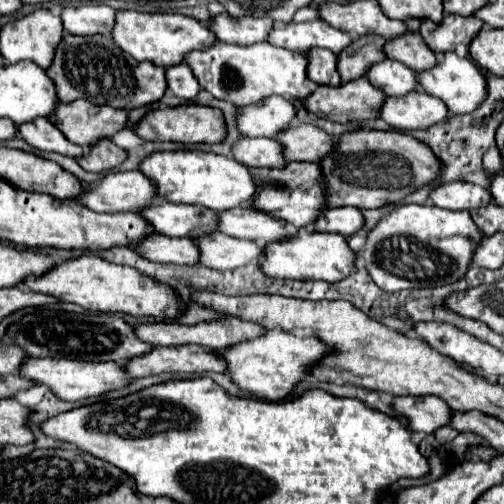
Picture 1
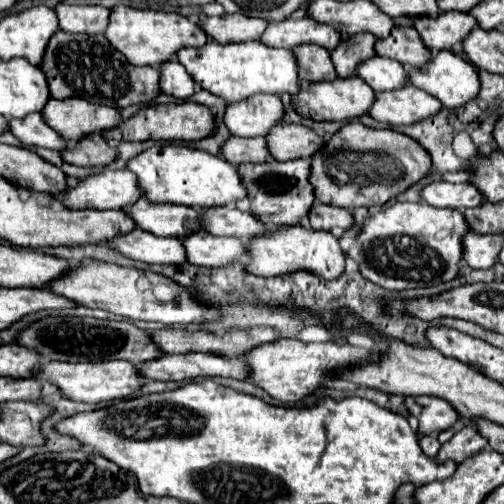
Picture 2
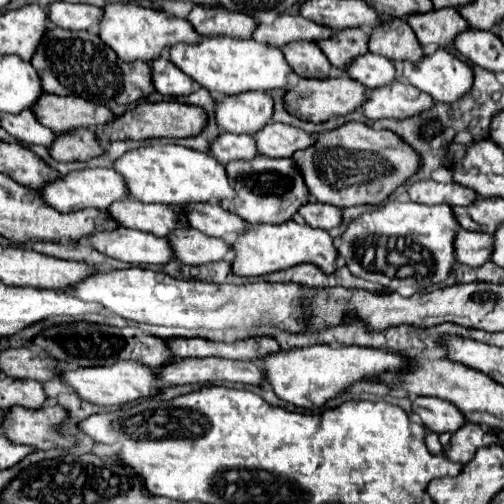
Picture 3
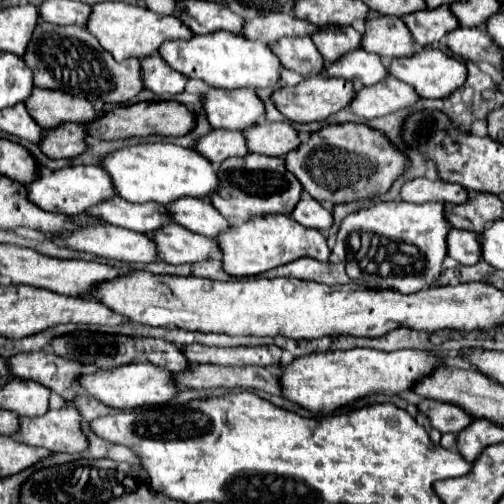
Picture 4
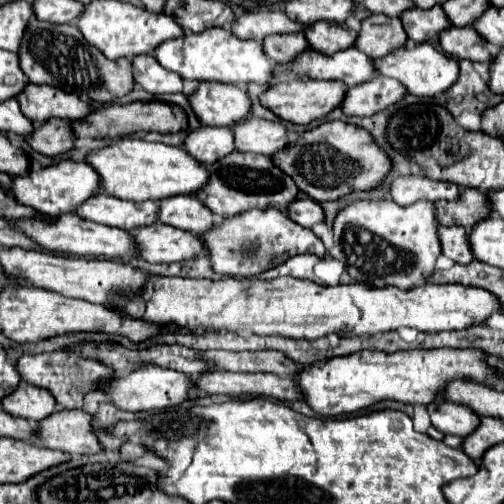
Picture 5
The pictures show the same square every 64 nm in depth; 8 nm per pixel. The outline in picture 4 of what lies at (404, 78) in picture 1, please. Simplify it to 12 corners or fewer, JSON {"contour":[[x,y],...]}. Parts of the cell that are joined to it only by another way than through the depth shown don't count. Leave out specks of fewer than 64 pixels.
{"contour":[[364,50],[330,64],[328,76],[350,80],[356,88],[390,76],[380,56]]}

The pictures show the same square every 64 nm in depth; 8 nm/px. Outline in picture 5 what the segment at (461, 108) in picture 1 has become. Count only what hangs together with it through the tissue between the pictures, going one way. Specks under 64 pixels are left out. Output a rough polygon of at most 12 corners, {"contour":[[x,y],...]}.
{"contour":[[432,44],[376,58],[382,76],[414,96],[440,96],[458,60]]}

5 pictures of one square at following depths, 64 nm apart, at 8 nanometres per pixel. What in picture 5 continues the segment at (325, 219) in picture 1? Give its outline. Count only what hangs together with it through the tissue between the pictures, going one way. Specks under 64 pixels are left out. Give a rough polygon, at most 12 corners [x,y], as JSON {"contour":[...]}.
{"contour":[[308,196],[292,202],[290,218],[304,228],[326,220]]}

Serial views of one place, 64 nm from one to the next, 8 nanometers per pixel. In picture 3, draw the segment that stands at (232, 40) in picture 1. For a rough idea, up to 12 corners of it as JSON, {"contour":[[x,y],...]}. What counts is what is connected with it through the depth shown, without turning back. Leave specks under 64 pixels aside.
{"contour":[[194,6],[200,36],[252,38],[258,20],[224,8]]}

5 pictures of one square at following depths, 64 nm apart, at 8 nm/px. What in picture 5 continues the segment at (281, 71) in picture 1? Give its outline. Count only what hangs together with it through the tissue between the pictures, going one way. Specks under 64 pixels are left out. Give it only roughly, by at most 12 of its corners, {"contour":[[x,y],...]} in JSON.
{"contour":[[230,28],[186,32],[156,48],[184,80],[268,84],[260,40]]}

